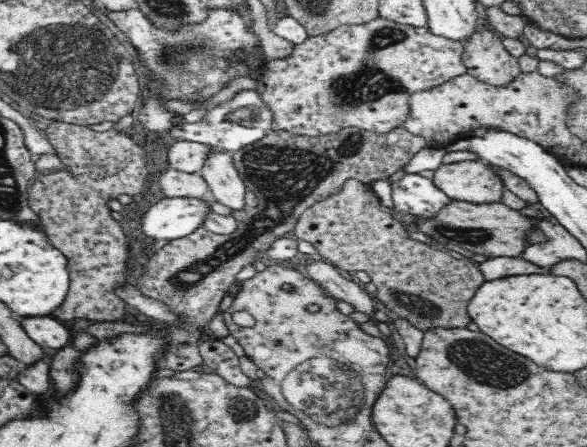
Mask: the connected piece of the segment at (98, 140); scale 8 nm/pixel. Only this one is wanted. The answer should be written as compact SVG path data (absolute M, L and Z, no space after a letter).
M53 121L49 127L43 127L45 137L53 145L57 157L67 167L65 171L57 173L45 173L35 181L35 185L29 191L29 207L41 217L43 229L49 235L51 243L65 255L67 267L69 267L69 293L65 297L65 303L61 309L51 313L51 319L55 321L73 321L73 319L87 319L87 321L107 321L117 323L127 313L127 305L121 301L121 297L115 295L117 287L123 287L127 281L127 261L129 261L129 241L121 229L121 223L113 215L113 211L107 205L107 199L117 199L119 195L139 195L143 191L143 185L147 179L151 179L147 171L147 151L143 151L141 145L135 145L133 139L125 131L91 131L83 125L69 125L61 121Z

